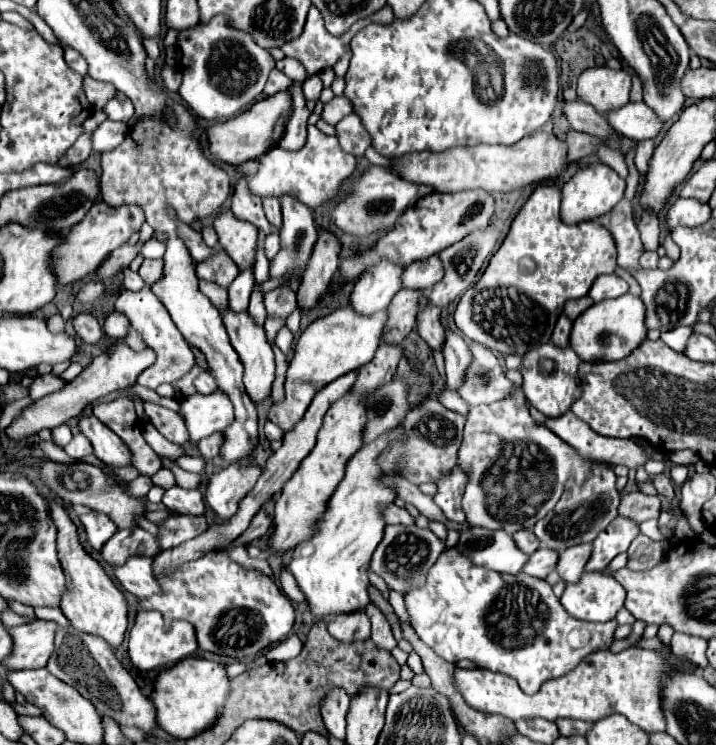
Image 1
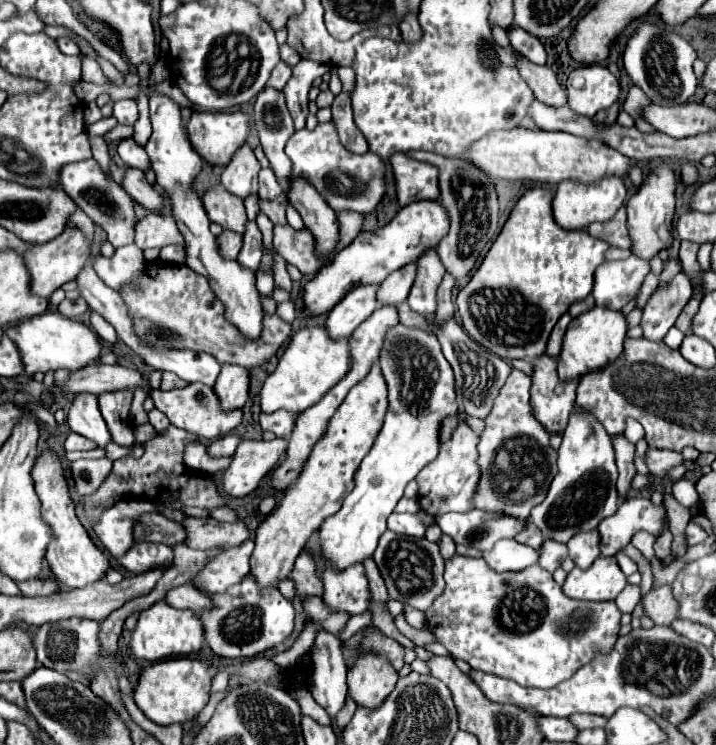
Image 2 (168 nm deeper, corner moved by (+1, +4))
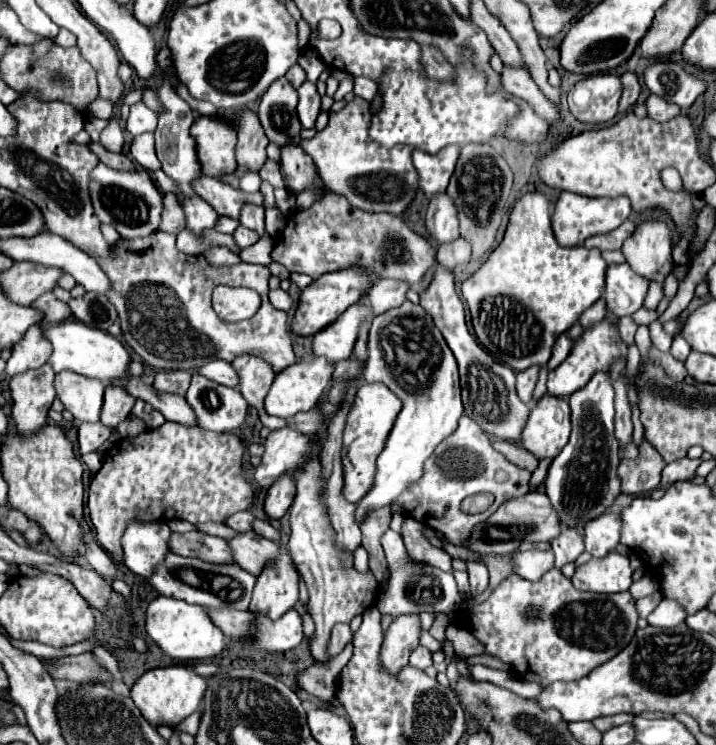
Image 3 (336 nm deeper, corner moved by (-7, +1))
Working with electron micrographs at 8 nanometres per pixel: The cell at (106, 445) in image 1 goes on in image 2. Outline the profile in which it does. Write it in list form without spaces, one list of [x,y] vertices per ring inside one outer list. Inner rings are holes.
[[[79,394],[67,414],[67,424],[73,432],[91,438],[99,448],[105,448],[111,442],[109,430],[97,406],[97,396],[93,394]]]

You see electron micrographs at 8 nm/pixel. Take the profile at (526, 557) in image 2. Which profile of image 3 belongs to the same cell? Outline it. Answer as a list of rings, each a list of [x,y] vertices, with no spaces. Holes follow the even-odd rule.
[[[513,551],[513,571],[529,581],[539,581],[549,569],[555,567],[555,557],[551,551]]]

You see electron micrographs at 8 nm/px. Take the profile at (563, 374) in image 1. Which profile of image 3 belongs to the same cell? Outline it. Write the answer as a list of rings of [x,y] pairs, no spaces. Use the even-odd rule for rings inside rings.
[[[545,395],[529,415],[521,443],[537,459],[555,459],[569,441],[571,421],[567,399]]]

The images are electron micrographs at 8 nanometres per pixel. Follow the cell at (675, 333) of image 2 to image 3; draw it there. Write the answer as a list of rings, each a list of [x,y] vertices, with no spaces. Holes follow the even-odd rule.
[[[677,335],[677,337],[673,339],[673,345],[671,345],[671,355],[673,355],[677,361],[685,361],[689,353],[691,353],[689,345],[687,345],[687,343]]]

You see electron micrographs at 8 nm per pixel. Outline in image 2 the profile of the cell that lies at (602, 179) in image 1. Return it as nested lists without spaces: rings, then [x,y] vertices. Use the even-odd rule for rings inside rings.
[[[601,178],[593,186],[583,186],[573,180],[565,180],[559,184],[555,198],[553,198],[553,216],[555,222],[565,230],[587,228],[591,222],[605,222],[615,216],[619,206],[627,196],[625,182],[621,178]]]

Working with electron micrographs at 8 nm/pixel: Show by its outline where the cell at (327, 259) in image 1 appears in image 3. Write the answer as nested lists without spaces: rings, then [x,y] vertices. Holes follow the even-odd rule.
[[[297,141],[281,145],[281,175],[291,193],[299,193],[309,185],[321,183],[311,157]]]

